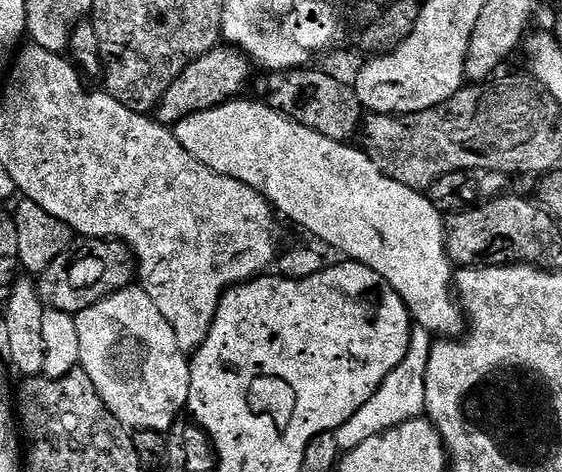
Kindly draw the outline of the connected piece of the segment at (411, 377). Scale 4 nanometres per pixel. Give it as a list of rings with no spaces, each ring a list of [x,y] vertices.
[[[419,327],[413,328],[406,359],[402,359],[402,363],[398,367],[394,367],[394,371],[390,371],[390,375],[386,375],[382,387],[378,387],[376,394],[353,417],[346,419],[346,423],[342,423],[342,427],[336,429],[335,435],[341,451],[358,447],[358,443],[371,437],[378,437],[402,423],[413,421],[415,417],[424,413],[426,365],[430,363],[430,351],[433,344],[433,334],[427,333],[425,329]]]

